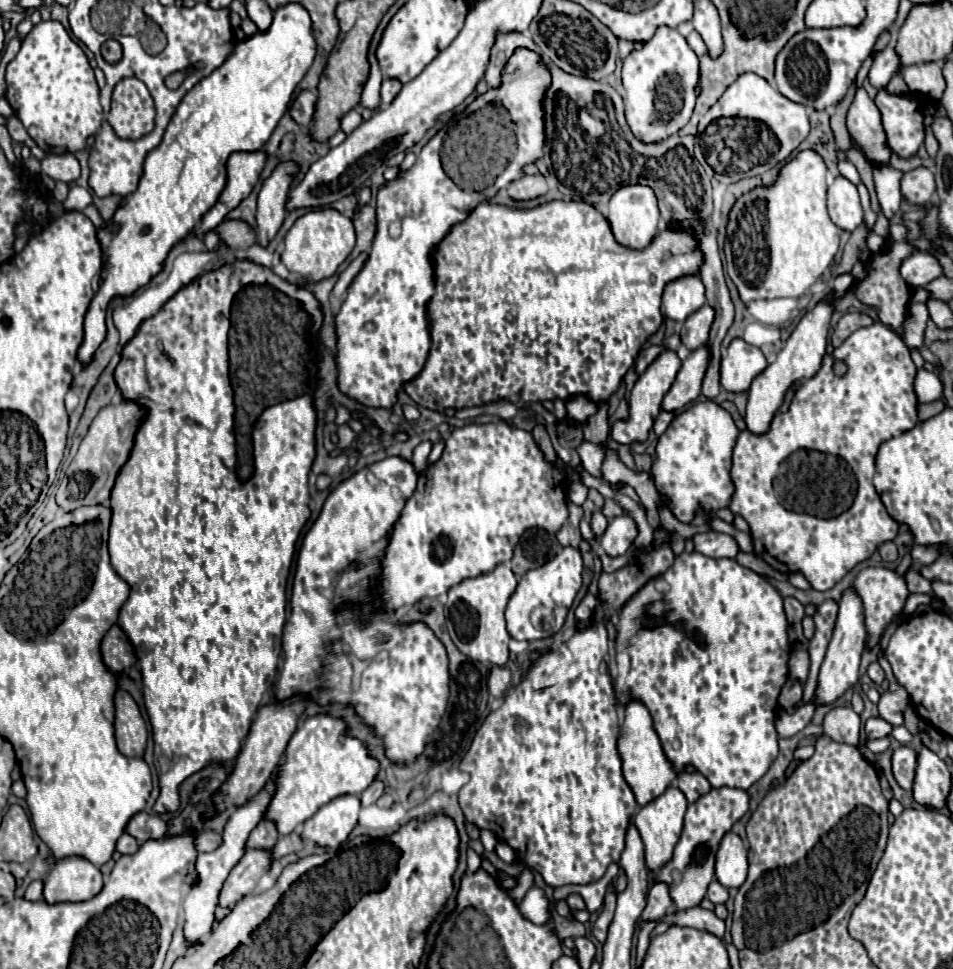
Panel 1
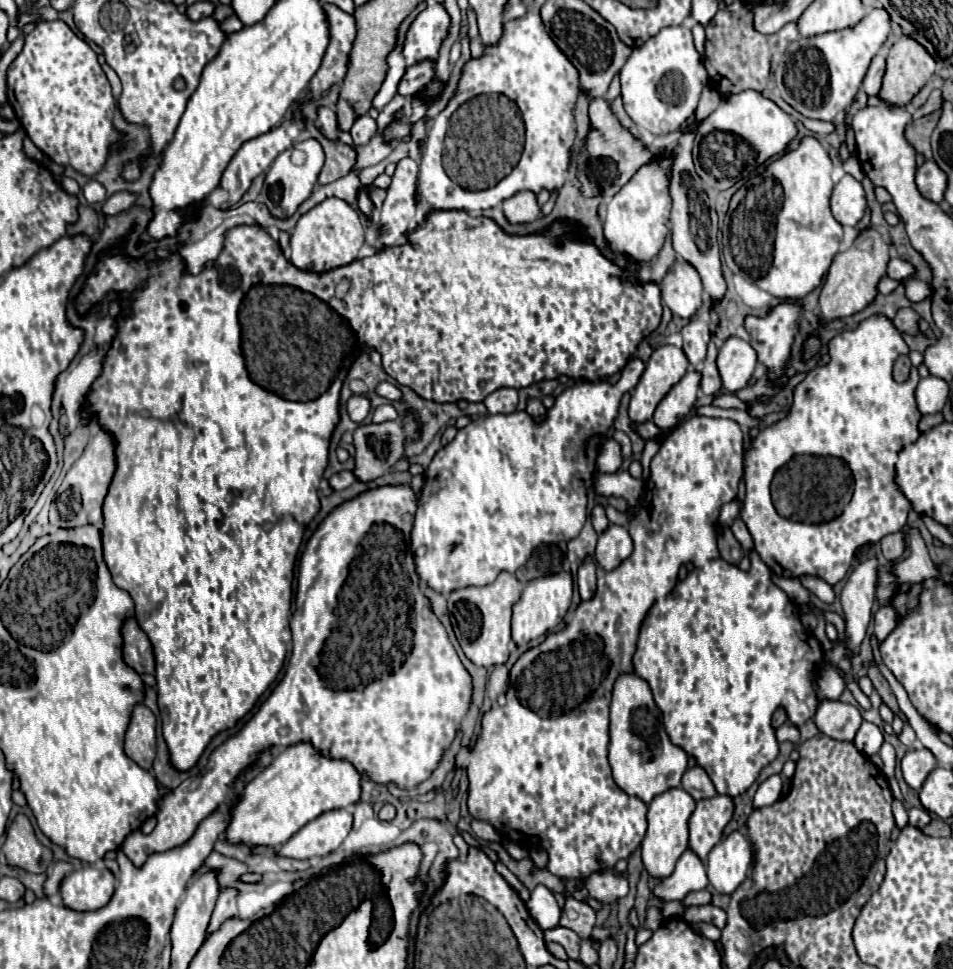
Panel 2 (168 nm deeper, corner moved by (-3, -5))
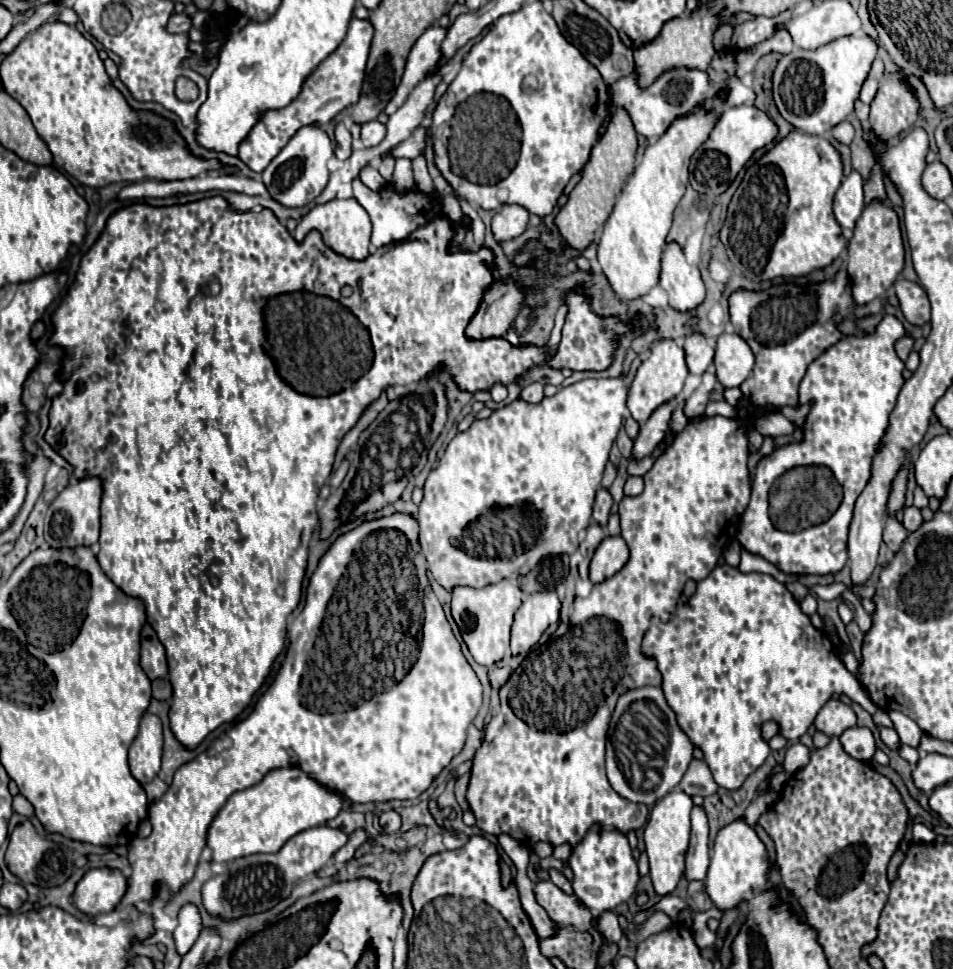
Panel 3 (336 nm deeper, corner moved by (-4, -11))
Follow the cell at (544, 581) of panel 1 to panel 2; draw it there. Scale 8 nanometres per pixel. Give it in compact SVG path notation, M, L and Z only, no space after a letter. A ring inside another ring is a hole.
M561 571L527 583L519 601L513 605L513 621L511 621L513 641L521 647L533 639L539 639L547 631L555 629L571 605L571 595L573 595L573 575L569 571Z

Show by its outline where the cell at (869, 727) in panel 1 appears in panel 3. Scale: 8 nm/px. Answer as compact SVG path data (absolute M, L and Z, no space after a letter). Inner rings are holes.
M850 727L838 739L840 739L844 751L848 755L852 755L854 759L864 761L864 763L872 761L876 745L874 745L874 737L872 737L870 729L866 729L866 727Z

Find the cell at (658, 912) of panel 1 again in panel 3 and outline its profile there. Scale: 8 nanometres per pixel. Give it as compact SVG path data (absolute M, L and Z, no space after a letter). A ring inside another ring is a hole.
M702 807L692 809L692 835L690 835L690 849L686 853L686 871L684 877L688 881L700 879L704 881L708 871L708 817Z

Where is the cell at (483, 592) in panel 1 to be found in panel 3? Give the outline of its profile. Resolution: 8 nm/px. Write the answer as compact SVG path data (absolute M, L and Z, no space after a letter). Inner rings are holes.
M502 579L500 583L488 585L482 589L454 587L454 591L452 591L452 617L458 623L472 657L480 665L490 667L504 657L508 643L510 643L512 617L522 603L520 599L522 599L522 591L514 579Z

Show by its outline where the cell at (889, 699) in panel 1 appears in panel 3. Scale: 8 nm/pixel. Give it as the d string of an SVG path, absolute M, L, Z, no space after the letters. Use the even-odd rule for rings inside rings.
M882 727L882 729L880 729L880 739L884 741L884 745L886 745L888 749L898 751L898 747L900 747L900 737L898 737L898 733L896 733L894 729Z

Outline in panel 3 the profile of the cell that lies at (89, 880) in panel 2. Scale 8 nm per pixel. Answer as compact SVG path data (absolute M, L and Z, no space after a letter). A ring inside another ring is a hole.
M90 869L74 891L76 907L86 915L112 911L128 889L128 881L118 869Z

